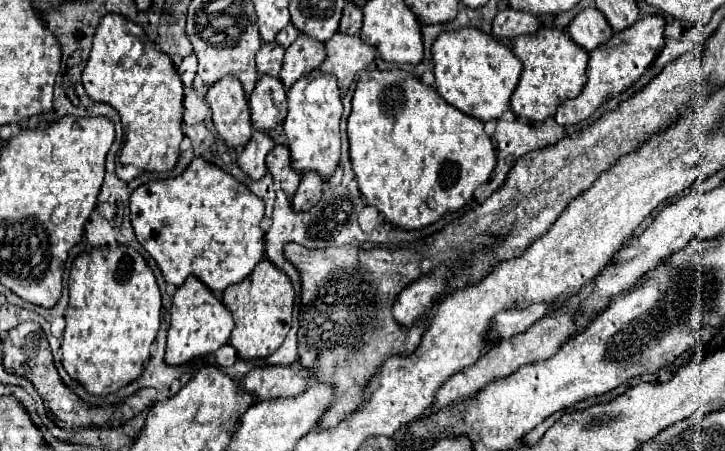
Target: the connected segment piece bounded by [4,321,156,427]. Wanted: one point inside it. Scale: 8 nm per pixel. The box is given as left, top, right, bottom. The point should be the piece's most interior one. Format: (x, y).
(26, 352)

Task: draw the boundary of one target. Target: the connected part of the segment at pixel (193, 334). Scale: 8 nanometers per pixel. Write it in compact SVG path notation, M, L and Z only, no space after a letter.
M188 277L184 285L180 285L172 297L170 307L170 329L168 329L168 345L166 345L166 363L182 365L194 357L210 355L224 343L234 329L232 313L224 307L224 303L200 283L196 277Z

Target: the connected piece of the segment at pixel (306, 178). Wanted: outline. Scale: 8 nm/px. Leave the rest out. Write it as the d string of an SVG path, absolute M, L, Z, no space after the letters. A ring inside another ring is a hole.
M316 171L304 173L300 187L292 197L292 205L296 207L296 211L308 211L310 207L314 207L322 197L324 185L326 185L326 181L320 179L320 175L316 175Z

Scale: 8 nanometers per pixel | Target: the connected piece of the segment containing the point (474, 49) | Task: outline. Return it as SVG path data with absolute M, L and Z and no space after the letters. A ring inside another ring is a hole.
M474 27L442 31L432 45L432 59L436 91L452 107L480 121L498 119L504 111L510 109L510 95L518 85L522 63L516 59L512 49L508 49L492 35Z

